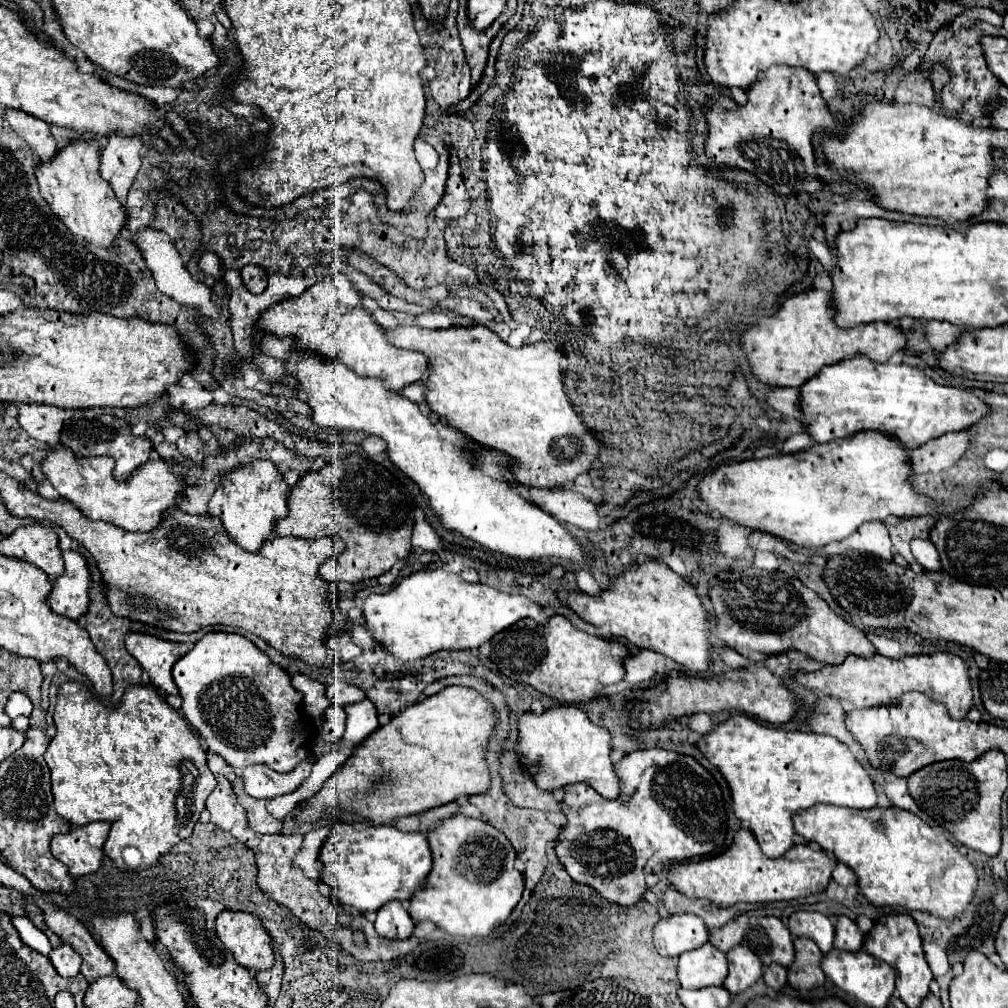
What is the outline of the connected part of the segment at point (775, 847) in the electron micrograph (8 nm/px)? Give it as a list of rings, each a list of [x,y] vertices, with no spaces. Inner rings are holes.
[[[735,715],[729,721],[717,725],[709,735],[701,737],[699,749],[725,775],[731,787],[735,815],[749,825],[767,857],[781,857],[795,845],[793,815],[799,811],[805,811],[817,803],[831,803],[851,809],[873,809],[879,803],[873,779],[865,767],[851,755],[851,749],[845,743],[831,735],[819,735],[811,731],[783,731],[761,725],[747,715]]]

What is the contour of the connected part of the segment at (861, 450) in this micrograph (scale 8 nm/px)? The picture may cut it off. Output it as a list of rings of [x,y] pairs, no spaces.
[[[861,431],[841,441],[813,445],[783,457],[721,465],[707,473],[697,489],[709,509],[719,511],[723,517],[749,529],[773,533],[801,547],[817,549],[847,539],[869,521],[931,515],[939,507],[937,501],[919,493],[911,477],[911,449],[901,445],[897,437]]]

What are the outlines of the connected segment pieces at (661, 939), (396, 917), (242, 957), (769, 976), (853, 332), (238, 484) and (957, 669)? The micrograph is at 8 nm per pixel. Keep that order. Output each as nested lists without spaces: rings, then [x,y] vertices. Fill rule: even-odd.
[[[683,913],[661,919],[653,931],[653,941],[663,957],[677,957],[685,951],[699,949],[709,943],[709,929],[701,917]]]
[[[389,901],[377,911],[375,931],[385,939],[407,939],[413,927],[415,923],[401,901]]]
[[[225,909],[215,923],[217,937],[243,967],[263,971],[273,965],[273,939],[253,913]]]
[[[769,965],[765,969],[763,981],[775,991],[783,991],[787,987],[787,969],[781,967],[781,965]]]
[[[805,289],[785,299],[773,317],[765,317],[755,327],[749,327],[741,335],[741,343],[755,377],[775,387],[801,387],[823,367],[853,357],[855,353],[865,353],[873,361],[887,363],[893,353],[907,347],[907,337],[899,327],[879,321],[843,329],[835,323],[833,309],[835,301],[831,291]]]
[[[265,459],[253,461],[247,467],[239,467],[231,471],[219,485],[219,489],[209,499],[211,515],[219,517],[227,529],[227,533],[247,551],[259,553],[263,543],[271,537],[277,521],[287,515],[291,487],[285,483],[279,469]]]
[[[933,653],[933,655],[907,655],[899,661],[875,655],[869,659],[849,655],[841,665],[825,665],[813,673],[797,673],[797,683],[817,689],[819,693],[845,699],[855,707],[889,707],[897,703],[897,699],[909,691],[919,691],[931,697],[933,701],[943,703],[951,717],[963,719],[973,707],[973,689],[969,677],[969,665],[959,655],[951,653]]]

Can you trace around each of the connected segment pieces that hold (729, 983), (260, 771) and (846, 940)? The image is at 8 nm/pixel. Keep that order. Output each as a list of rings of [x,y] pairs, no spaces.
[[[743,945],[733,947],[727,953],[727,959],[729,959],[729,975],[723,983],[723,987],[727,987],[727,991],[731,995],[739,995],[739,993],[747,991],[763,977],[761,959],[747,947],[743,947]]]
[[[315,759],[301,761],[289,773],[277,773],[273,769],[265,769],[265,765],[251,765],[243,771],[243,785],[245,791],[255,799],[273,799],[285,793],[295,791],[305,777],[309,777]]]
[[[839,917],[835,925],[835,949],[839,951],[861,951],[865,933],[849,917]]]

